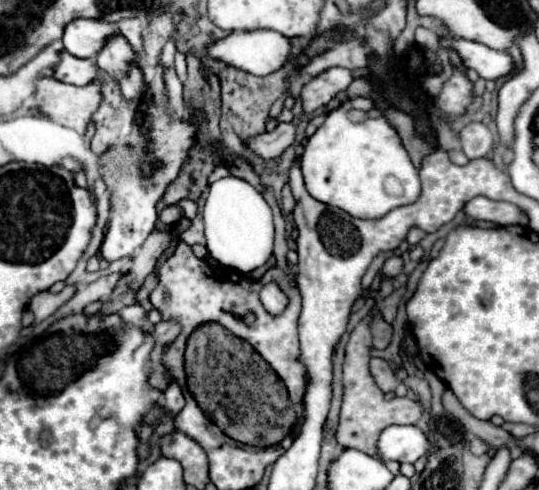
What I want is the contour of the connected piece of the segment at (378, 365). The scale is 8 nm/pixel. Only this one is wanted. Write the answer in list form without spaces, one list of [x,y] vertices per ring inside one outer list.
[[[375,357],[375,359],[371,359],[369,369],[371,369],[371,375],[373,375],[373,379],[375,379],[375,383],[379,385],[381,391],[385,391],[385,393],[387,391],[395,391],[395,387],[399,385],[399,381],[397,381],[397,377],[391,371],[391,367],[389,367],[387,361]]]

